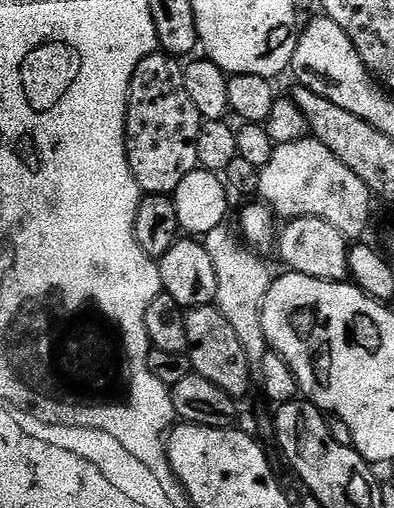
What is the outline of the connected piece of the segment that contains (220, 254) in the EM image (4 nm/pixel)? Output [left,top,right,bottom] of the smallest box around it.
[203,224,274,368]

